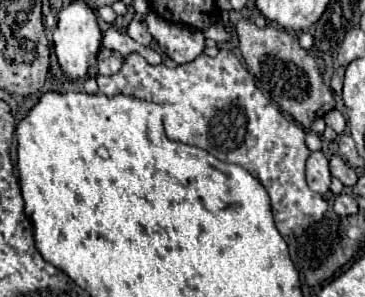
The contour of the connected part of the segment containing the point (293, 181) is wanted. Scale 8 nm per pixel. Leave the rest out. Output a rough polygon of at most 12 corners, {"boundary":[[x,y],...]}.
{"boundary":[[231,50],[167,68],[129,54],[103,96],[163,106],[169,140],[245,168],[275,226],[327,210],[303,128]]}

